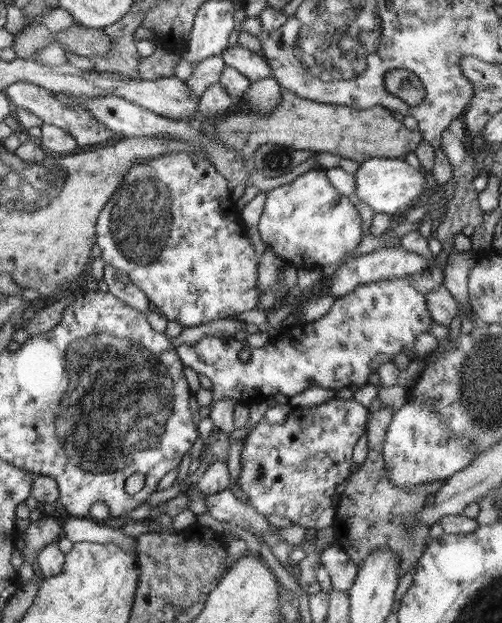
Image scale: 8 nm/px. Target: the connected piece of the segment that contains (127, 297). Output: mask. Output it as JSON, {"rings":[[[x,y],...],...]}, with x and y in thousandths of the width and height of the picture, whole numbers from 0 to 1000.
{"rings":[[[209,425],[205,449],[213,456],[217,470],[225,472],[225,475],[241,482],[247,488],[253,488],[253,491],[291,502],[305,498],[305,490],[293,480],[293,474],[275,461],[269,461],[249,438],[237,437],[221,425]]]}

